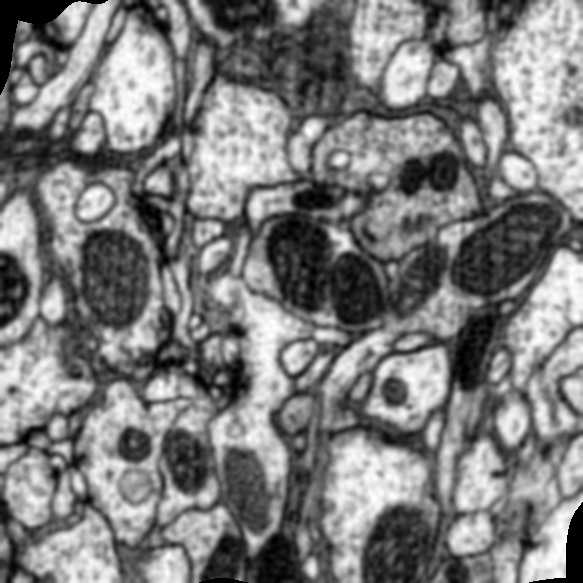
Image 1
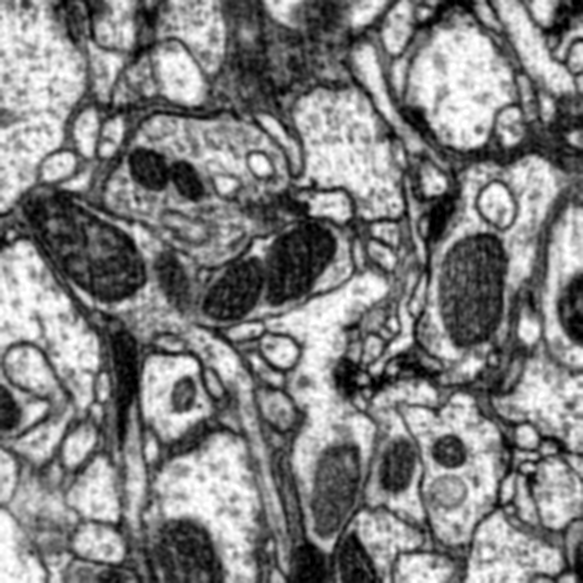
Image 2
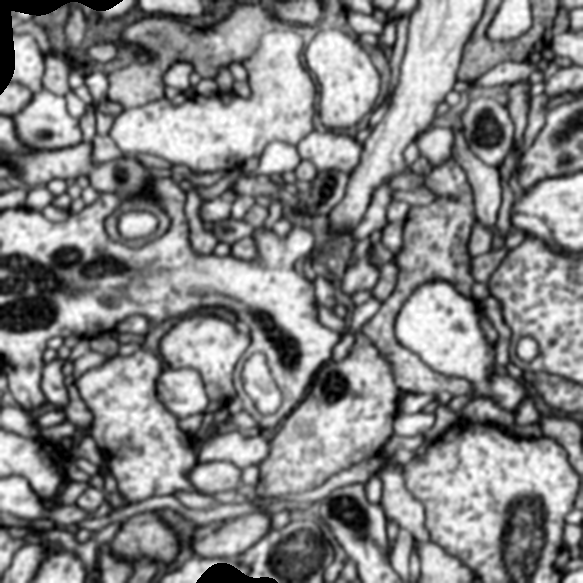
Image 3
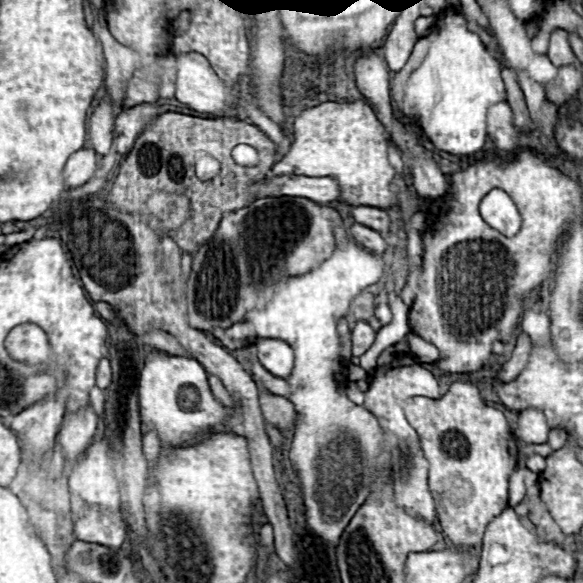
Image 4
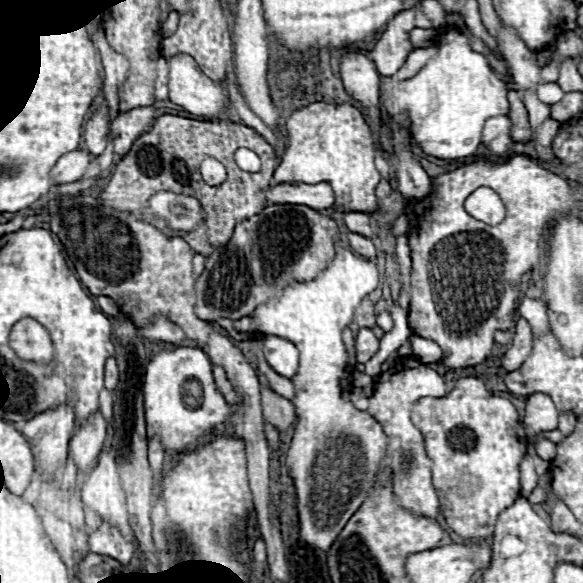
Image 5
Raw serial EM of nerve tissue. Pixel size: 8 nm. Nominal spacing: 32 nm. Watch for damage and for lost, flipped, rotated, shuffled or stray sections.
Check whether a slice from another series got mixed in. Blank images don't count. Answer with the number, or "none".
3

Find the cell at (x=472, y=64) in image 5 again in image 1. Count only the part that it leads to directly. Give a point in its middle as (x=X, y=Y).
(x=133, y=82)

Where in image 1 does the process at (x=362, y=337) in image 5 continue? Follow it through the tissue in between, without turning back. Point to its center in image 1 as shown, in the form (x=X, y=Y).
(x=211, y=346)

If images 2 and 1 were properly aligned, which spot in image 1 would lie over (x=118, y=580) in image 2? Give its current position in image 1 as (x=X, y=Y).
(x=453, y=573)

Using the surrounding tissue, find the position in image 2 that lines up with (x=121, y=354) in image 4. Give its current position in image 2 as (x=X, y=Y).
(x=120, y=363)

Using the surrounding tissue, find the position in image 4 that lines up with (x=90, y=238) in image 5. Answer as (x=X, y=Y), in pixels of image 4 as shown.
(x=95, y=245)

